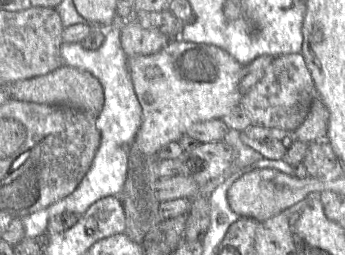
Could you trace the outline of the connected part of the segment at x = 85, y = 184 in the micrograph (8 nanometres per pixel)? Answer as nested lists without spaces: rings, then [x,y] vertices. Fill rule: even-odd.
[[[113,24],[105,28],[104,42],[94,51],[83,48],[80,43],[63,43],[61,46],[60,53],[64,65],[88,71],[99,80],[103,87],[104,105],[96,120],[101,142],[90,169],[71,194],[45,209],[21,217],[27,238],[47,233],[49,219],[54,215],[73,212],[82,216],[99,199],[120,196],[123,191],[128,156],[141,125],[142,110],[129,73],[128,57],[121,47],[121,27]]]

